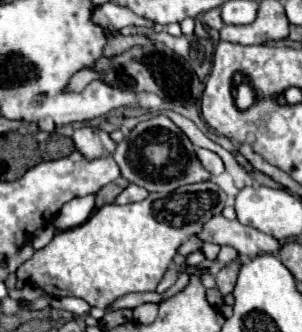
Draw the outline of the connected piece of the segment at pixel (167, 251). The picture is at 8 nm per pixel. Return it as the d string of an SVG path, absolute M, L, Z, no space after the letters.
M212 180L182 186L176 190L176 194L170 194L170 196L152 192L142 202L134 202L126 206L106 204L100 210L96 210L84 224L58 232L48 246L36 250L34 256L16 270L16 276L24 284L38 284L52 298L76 296L76 298L84 298L90 306L106 310L116 298L124 294L156 290L164 272L172 264L172 258L176 256L178 246L188 236L198 234L204 222L208 222L214 214L220 214L224 206L226 206L226 194Z

